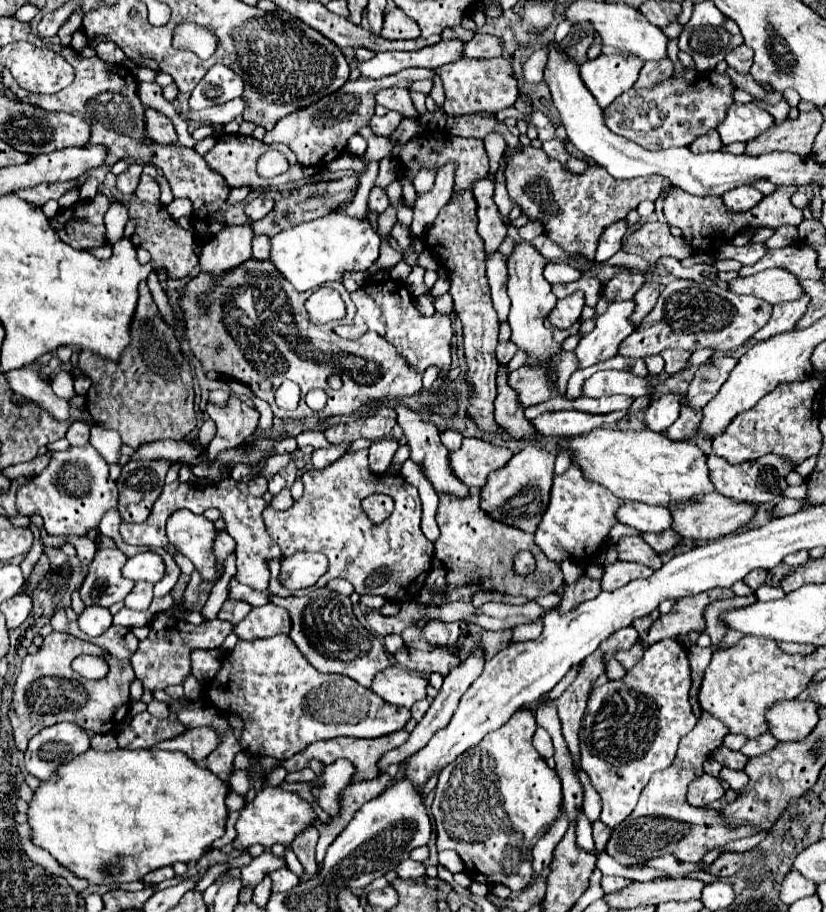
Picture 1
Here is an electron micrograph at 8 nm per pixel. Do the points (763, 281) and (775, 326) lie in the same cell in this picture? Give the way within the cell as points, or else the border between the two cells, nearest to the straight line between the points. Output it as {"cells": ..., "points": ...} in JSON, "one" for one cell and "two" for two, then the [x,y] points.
{"cells":"two","points":[[773,305],[799,300],[803,295],[805,295]]}

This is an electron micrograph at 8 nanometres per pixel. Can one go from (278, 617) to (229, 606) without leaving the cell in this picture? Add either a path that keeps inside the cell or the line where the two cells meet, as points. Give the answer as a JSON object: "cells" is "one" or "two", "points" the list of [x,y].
{"cells":"two","points":[[234,625],[244,620],[244,618],[246,618],[247,615],[249,615],[250,610],[253,607]]}

